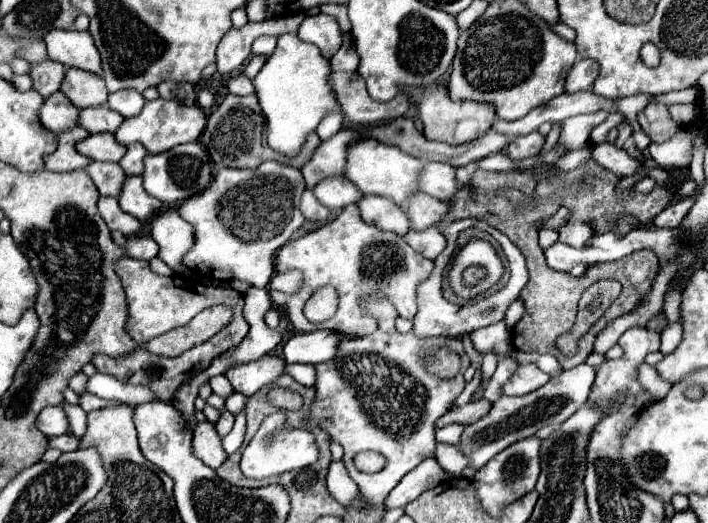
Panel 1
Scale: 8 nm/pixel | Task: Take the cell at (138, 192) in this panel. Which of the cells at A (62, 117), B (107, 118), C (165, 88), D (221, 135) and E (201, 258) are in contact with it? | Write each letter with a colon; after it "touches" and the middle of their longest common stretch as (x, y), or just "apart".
A: apart
B: apart
C: apart
D: apart
E: apart

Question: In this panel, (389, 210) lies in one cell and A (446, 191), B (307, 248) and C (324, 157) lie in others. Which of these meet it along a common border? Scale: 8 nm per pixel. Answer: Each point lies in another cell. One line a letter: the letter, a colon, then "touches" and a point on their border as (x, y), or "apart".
A: apart
B: touches (373, 223)
C: apart

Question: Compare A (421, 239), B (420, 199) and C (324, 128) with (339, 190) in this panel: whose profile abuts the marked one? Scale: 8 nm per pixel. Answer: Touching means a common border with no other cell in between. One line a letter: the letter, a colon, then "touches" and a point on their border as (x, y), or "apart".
A: apart
B: apart
C: apart

